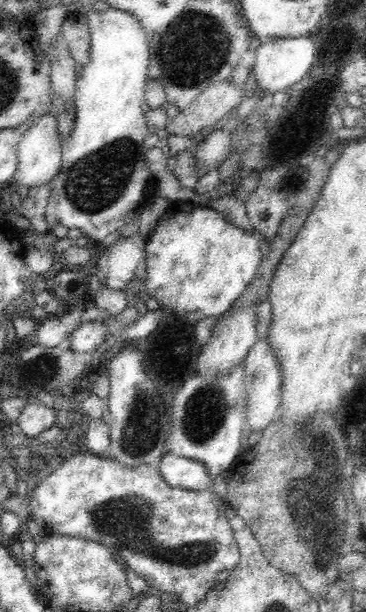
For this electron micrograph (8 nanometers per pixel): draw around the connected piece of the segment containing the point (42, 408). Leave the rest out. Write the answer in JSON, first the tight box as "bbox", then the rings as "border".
{"bbox":[17,400,56,438],"border":[[[30,400],[22,409],[17,424],[22,433],[34,438],[54,425],[54,420],[56,420],[56,406],[48,407],[39,400]]]}

